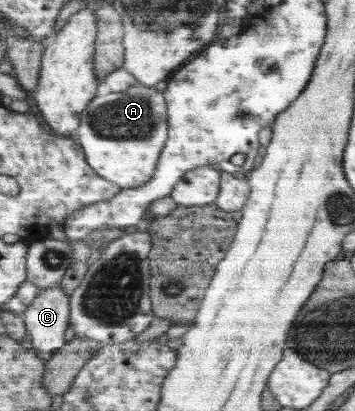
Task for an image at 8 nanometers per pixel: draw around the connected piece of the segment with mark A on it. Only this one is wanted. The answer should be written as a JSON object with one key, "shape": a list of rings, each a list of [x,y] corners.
{"shape":[[[137,83],[126,91],[96,96],[96,101],[84,109],[84,125],[79,125],[74,138],[82,146],[89,165],[98,175],[121,188],[139,188],[150,181],[167,140],[166,110],[163,93]]]}

